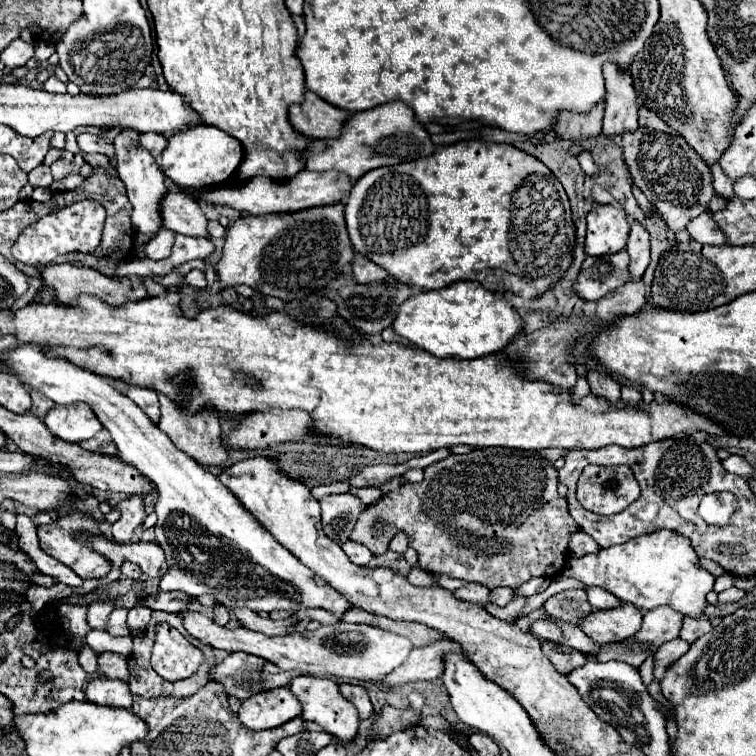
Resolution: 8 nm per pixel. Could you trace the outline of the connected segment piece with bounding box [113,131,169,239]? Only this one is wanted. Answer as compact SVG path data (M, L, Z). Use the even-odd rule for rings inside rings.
M121 131L115 138L113 145L115 145L118 176L125 183L129 201L133 205L133 227L135 227L137 233L147 235L147 237L153 239L153 237L157 237L159 229L163 227L161 203L163 203L163 197L169 191L165 187L165 175L159 173L159 165L157 165L155 157L139 145L137 131Z

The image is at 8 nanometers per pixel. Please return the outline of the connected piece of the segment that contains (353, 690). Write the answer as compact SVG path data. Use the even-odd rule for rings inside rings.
M341 681L341 683L339 683L339 689L341 689L343 697L345 697L347 701L351 701L351 703L357 707L361 719L367 719L367 717L373 713L369 695L367 695L367 691L365 691L363 685L351 683L351 681Z

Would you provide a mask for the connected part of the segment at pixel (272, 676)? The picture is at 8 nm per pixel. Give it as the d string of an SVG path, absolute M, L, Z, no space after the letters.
M243 651L231 653L225 661L215 665L209 673L211 679L217 679L225 685L229 697L247 699L247 695L261 693L273 687L287 687L295 677L295 671L283 671L277 665Z

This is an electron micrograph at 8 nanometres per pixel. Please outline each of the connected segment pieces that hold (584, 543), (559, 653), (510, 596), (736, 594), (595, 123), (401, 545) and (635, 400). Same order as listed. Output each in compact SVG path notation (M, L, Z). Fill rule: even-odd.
M575 531L571 535L571 541L569 541L569 553L573 557L581 557L585 553L597 553L599 551L599 545L597 541L593 541L587 533L583 531Z
M543 641L541 649L543 649L545 657L553 663L553 667L561 675L567 675L573 667L581 667L581 663L587 661L587 657L581 651L571 649L571 647L567 649L567 647L563 647L559 643L553 643L553 641Z
M497 587L497 589L491 591L491 601L493 601L495 605L505 607L505 605L511 603L513 599L515 599L515 589L511 589L511 587Z
M731 587L731 589L727 589L727 591L721 591L719 593L719 603L735 603L735 601L739 601L743 597L743 589L737 589L737 587Z
M599 103L589 115L569 115L561 113L561 119L555 125L555 137L561 141L585 141L595 139L601 133L601 121L603 121L603 103Z
M397 531L389 543L389 549L397 553L405 553L409 549L409 535L405 535L405 531Z
M623 387L621 401L627 405L639 405L641 403L641 391L637 387Z

